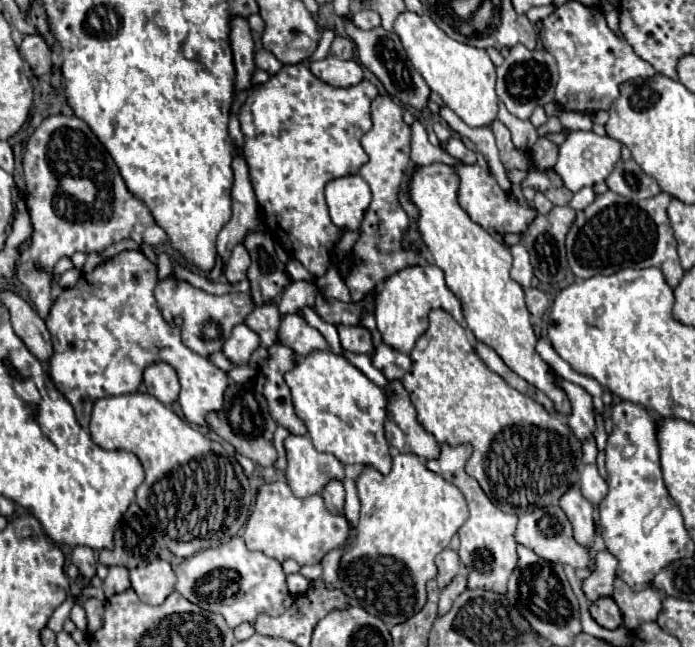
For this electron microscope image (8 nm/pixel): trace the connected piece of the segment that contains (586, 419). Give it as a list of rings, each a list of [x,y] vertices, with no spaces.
[[[556,378],[556,386],[560,386],[566,392],[568,400],[572,404],[572,416],[568,418],[568,426],[578,436],[578,440],[590,438],[596,430],[592,396],[582,386],[578,386],[574,382],[568,382],[564,378]]]

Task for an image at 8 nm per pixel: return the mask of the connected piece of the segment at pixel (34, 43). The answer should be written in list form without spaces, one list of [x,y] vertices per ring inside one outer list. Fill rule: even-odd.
[[[24,36],[22,44],[18,46],[22,58],[28,62],[32,74],[36,78],[42,78],[50,72],[52,68],[52,54],[50,54],[50,48],[48,44],[44,42],[42,36]]]

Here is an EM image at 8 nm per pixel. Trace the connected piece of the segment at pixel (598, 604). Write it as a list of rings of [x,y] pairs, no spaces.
[[[598,598],[596,602],[592,602],[590,614],[602,628],[608,628],[608,630],[618,628],[622,624],[622,612],[612,598]]]

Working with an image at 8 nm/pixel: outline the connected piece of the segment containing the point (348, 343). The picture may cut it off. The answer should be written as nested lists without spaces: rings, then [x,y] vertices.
[[[338,326],[338,334],[340,334],[340,344],[346,352],[370,354],[374,348],[370,330],[362,326]]]

